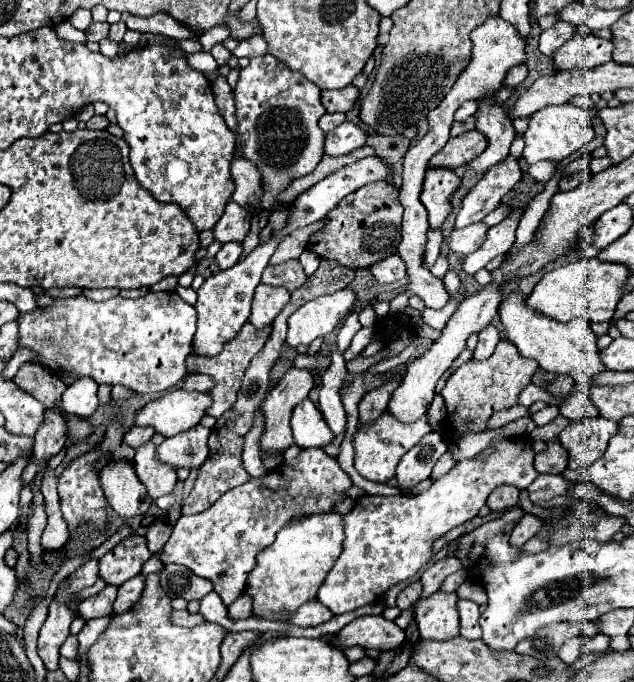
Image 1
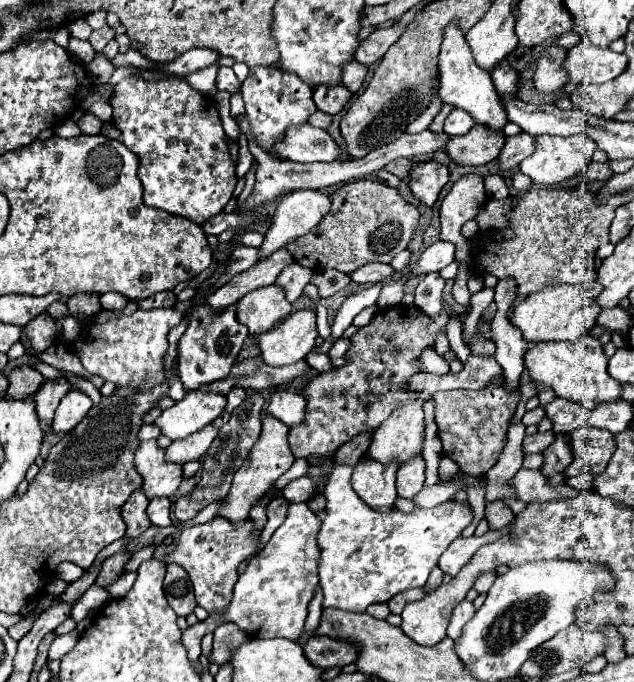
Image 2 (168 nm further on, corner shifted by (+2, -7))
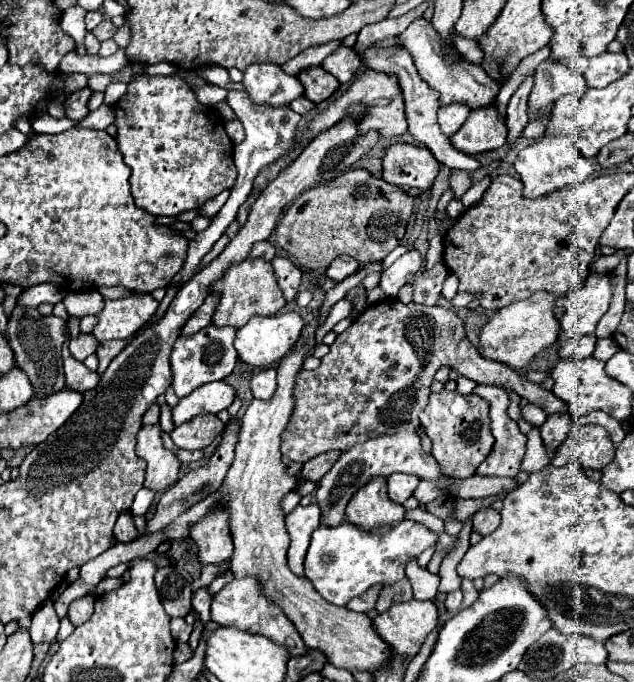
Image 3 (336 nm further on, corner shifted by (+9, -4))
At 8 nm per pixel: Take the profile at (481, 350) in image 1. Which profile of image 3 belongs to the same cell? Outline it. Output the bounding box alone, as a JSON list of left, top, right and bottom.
[474,384,528,476]

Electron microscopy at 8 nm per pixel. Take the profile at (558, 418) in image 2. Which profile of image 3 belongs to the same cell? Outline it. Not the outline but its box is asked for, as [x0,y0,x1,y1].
[282,298,570,462]

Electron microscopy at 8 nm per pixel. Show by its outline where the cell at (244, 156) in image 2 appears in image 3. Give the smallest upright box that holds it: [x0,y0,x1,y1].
[202,190,230,216]

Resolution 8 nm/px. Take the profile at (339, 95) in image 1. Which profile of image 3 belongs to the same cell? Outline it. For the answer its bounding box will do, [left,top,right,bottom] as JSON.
[298,66,338,104]

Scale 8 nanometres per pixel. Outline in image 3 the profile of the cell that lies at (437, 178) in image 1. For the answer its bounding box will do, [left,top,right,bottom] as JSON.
[382,142,440,188]

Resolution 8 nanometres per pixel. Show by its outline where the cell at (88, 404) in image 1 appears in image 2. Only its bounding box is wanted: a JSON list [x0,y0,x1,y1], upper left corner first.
[45,389,93,433]

